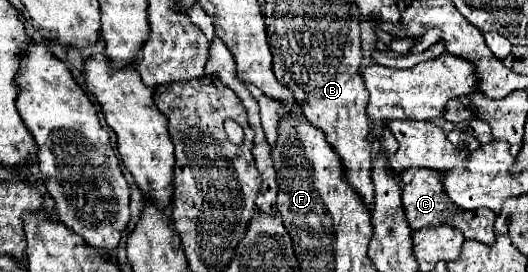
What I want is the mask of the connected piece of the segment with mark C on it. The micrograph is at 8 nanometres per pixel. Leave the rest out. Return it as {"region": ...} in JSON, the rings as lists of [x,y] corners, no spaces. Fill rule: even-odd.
{"region":[[[410,167],[401,174],[403,178],[403,208],[407,222],[411,230],[421,230],[425,226],[439,226],[439,222],[445,222],[461,232],[465,232],[465,238],[479,240],[483,244],[493,244],[495,242],[495,214],[489,210],[463,210],[454,205],[443,190],[441,173],[423,167]]]}

